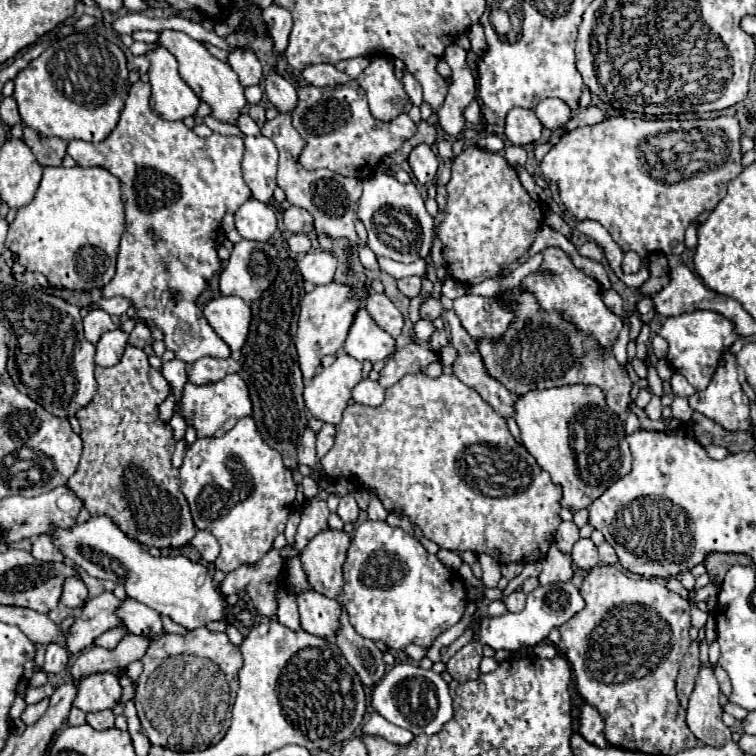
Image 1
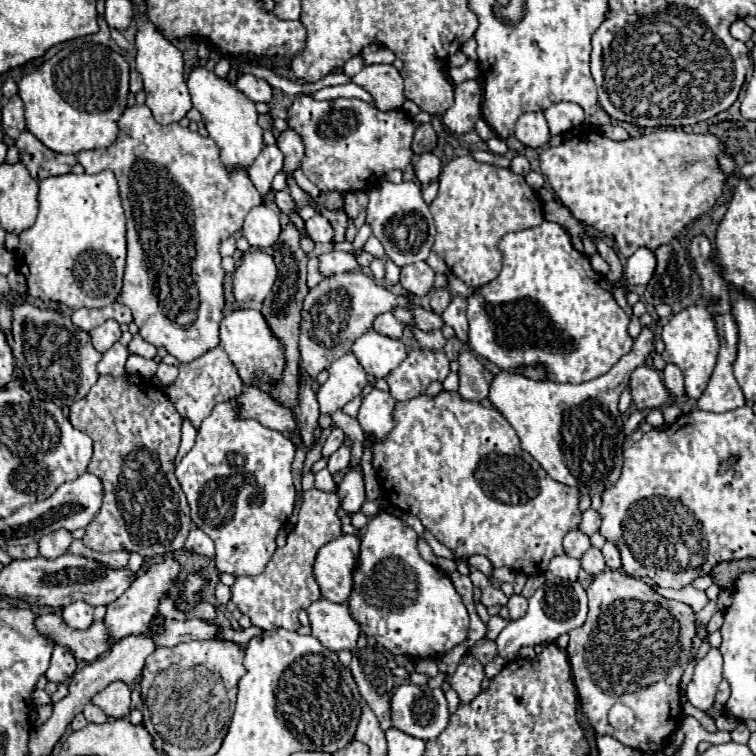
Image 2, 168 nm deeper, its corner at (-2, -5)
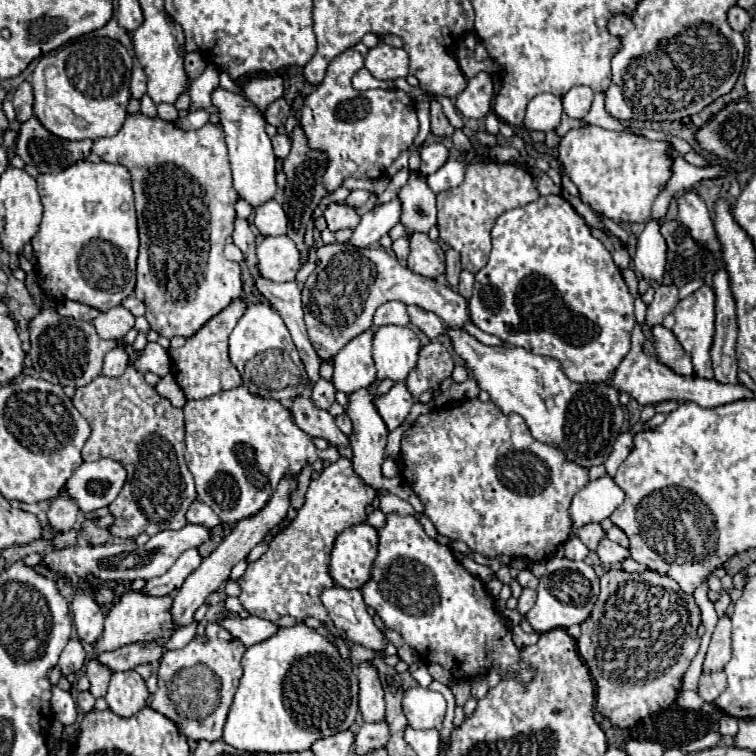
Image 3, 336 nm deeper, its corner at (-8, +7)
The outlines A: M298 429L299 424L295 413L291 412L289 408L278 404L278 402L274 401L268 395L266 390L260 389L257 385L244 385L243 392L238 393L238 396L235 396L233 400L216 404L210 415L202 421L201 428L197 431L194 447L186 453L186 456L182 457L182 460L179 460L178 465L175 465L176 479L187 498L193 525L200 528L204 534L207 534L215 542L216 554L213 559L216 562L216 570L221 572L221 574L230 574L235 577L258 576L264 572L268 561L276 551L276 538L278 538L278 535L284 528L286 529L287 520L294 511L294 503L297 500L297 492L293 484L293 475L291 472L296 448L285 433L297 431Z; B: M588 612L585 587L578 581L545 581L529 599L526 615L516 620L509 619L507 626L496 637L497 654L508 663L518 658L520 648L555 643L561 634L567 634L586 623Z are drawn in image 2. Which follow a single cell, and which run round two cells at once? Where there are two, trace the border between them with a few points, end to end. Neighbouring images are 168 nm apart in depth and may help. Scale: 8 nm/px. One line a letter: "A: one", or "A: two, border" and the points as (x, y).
A: two, border (233, 399), (238, 417), (253, 418), (267, 427), (284, 433)
B: one

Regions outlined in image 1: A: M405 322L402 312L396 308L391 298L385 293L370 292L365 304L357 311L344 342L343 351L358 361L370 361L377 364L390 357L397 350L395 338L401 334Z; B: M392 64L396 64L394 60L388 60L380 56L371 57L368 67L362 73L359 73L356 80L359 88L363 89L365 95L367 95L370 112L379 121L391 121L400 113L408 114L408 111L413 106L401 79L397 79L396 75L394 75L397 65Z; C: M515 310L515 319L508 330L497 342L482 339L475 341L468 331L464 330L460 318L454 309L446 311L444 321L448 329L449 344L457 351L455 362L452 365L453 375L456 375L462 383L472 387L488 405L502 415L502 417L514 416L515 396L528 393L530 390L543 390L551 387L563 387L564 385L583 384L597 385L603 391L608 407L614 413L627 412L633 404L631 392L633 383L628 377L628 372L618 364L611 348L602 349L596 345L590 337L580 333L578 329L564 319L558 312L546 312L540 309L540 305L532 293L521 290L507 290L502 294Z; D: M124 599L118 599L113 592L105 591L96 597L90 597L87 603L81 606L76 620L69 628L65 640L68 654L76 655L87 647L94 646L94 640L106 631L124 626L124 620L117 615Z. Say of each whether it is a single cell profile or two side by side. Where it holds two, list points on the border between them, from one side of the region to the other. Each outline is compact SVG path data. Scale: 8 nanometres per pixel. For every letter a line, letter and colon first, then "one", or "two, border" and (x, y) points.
A: two, border (364, 305), (369, 316), (381, 328), (395, 337)
B: one
C: two, border (477, 341), (477, 350), (483, 361), (484, 368), (515, 395)
D: one

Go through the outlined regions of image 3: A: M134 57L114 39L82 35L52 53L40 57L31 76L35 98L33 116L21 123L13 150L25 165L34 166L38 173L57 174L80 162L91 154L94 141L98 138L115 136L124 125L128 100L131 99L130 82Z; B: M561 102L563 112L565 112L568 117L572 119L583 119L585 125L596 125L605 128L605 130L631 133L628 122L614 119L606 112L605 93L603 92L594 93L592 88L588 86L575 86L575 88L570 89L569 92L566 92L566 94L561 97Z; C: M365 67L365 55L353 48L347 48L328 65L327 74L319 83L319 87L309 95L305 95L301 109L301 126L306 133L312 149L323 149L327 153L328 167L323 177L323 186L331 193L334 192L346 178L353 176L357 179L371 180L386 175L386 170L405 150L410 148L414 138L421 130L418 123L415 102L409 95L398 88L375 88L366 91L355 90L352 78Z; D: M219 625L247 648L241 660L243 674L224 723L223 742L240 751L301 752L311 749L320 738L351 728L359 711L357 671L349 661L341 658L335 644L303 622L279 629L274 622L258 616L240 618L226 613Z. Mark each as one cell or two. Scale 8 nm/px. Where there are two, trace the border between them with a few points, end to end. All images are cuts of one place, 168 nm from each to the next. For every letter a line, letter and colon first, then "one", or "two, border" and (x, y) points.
A: two, border (33, 115), (49, 131), (60, 137), (71, 140), (87, 138), (94, 140)
B: two, border (594, 93), (589, 110), (582, 118)
C: one
D: two, border (278, 628), (271, 636), (247, 648)

